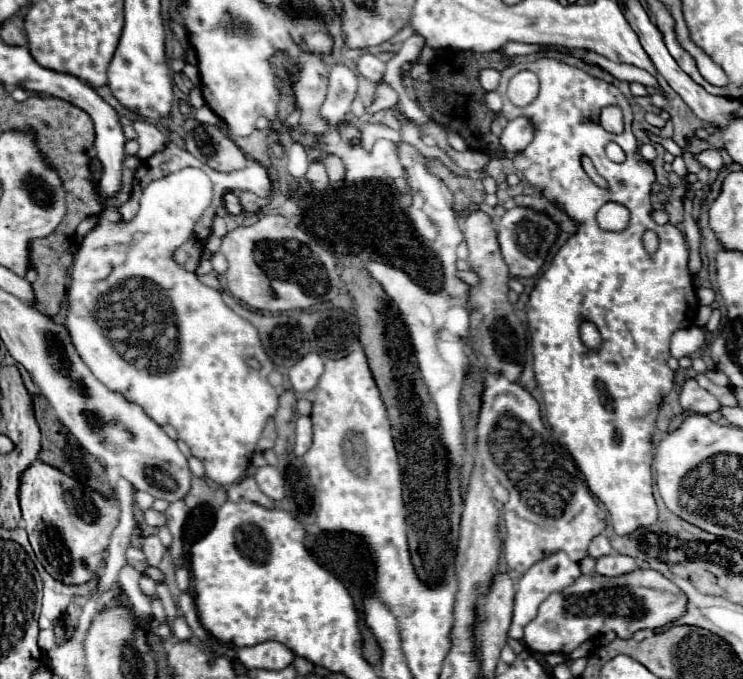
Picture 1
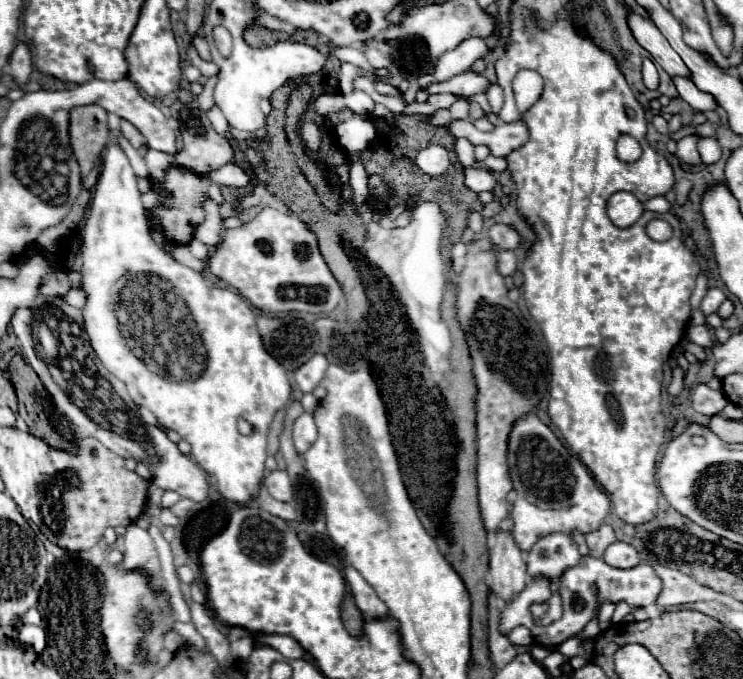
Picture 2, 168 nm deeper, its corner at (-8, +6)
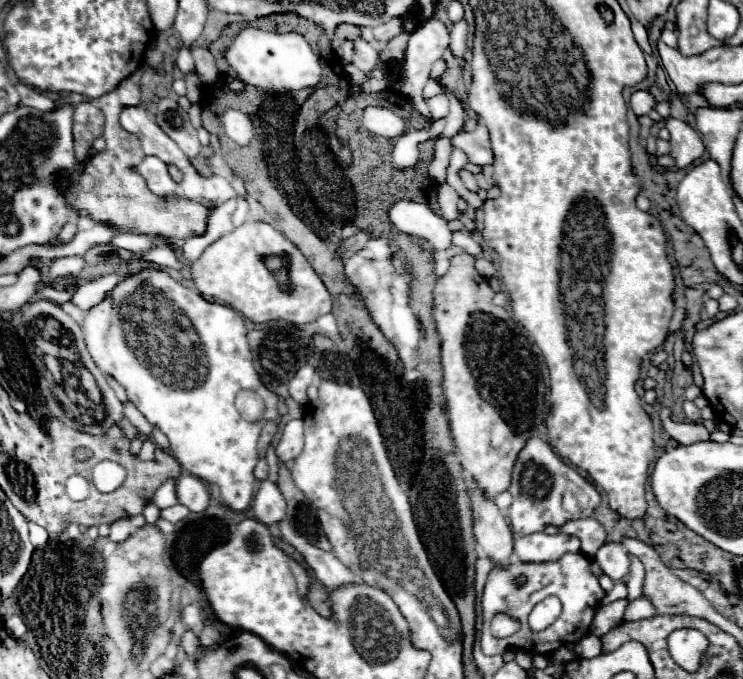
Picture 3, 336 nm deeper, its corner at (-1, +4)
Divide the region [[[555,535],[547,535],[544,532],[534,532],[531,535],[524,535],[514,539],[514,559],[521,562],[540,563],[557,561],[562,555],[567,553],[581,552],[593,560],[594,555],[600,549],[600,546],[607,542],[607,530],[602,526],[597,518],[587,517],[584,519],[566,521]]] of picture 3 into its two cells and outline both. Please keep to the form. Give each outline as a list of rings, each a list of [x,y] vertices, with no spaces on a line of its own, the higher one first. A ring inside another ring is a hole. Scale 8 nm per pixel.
[[[587,517],[584,519],[566,521],[561,527],[557,527],[560,533],[575,535],[581,541],[581,553],[593,560],[600,546],[607,542],[607,530],[597,518]]]
[[[534,532],[514,539],[514,559],[521,562],[540,563],[557,561],[567,553],[581,552],[581,541],[575,535]]]

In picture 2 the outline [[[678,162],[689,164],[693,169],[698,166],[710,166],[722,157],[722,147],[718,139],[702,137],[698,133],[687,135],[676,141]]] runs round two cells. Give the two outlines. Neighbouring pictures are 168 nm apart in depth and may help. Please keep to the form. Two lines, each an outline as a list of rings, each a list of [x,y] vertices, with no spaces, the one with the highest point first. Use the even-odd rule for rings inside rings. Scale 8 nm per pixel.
[[[695,133],[694,135],[691,134],[683,137],[680,141],[676,141],[676,160],[678,160],[678,162],[689,164],[693,169],[698,168],[698,166],[702,166],[703,164],[698,151],[698,143],[701,138],[701,135]]]
[[[703,136],[698,143],[698,151],[704,166],[710,166],[722,157],[722,147],[718,139]]]

